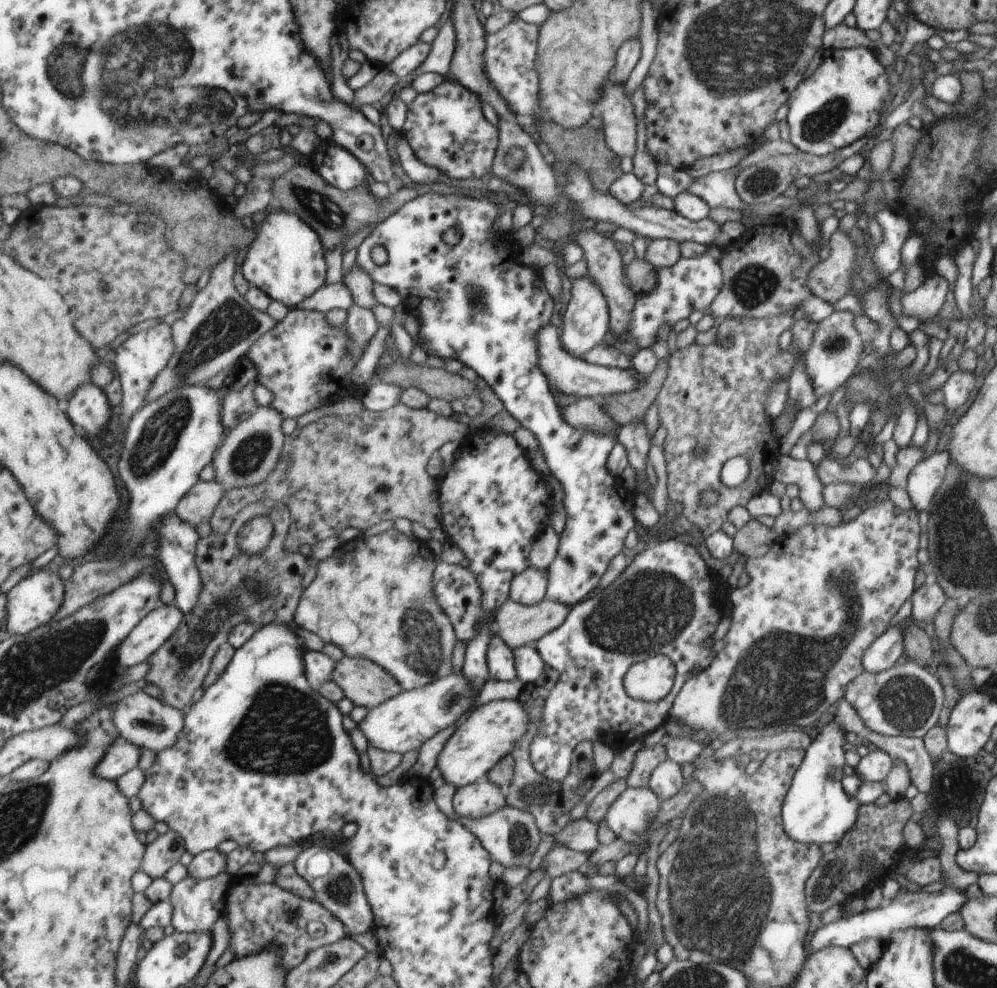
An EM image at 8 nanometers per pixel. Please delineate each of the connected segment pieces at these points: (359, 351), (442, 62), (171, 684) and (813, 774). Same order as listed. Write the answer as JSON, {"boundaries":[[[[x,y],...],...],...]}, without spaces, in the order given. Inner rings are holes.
{"boundaries":[[[[354,303],[354,306],[347,310],[348,332],[352,336],[352,344],[348,352],[354,358],[360,360],[369,340],[376,334],[379,324],[370,309]]],[[[450,16],[448,21],[440,27],[438,35],[432,42],[428,58],[414,70],[415,77],[427,72],[436,72],[448,81],[457,81],[449,76],[449,64],[455,51],[455,41],[456,33]]],[[[267,500],[258,504],[251,504],[246,507],[235,520],[230,532],[225,535],[219,535],[212,532],[207,537],[201,539],[197,550],[197,565],[203,576],[203,591],[200,597],[199,605],[184,617],[179,631],[164,644],[164,646],[149,660],[152,666],[149,674],[146,676],[150,682],[160,687],[163,701],[166,704],[181,708],[187,711],[190,706],[197,703],[205,694],[205,680],[210,674],[215,656],[222,648],[224,643],[229,642],[233,632],[242,623],[251,621],[257,625],[257,629],[262,629],[270,623],[292,623],[295,621],[301,600],[305,595],[304,576],[308,574],[310,565],[313,563],[304,554],[286,552],[286,538],[292,528],[292,512],[282,501]],[[266,514],[270,516],[280,516],[280,528],[276,528],[276,534],[270,543],[270,546],[260,554],[253,555],[246,552],[241,547],[241,530],[255,517]]],[[[830,721],[805,750],[804,762],[796,772],[792,789],[782,808],[784,829],[795,841],[806,844],[837,843],[855,826],[862,804],[858,799],[849,797],[841,785],[844,775],[842,768],[845,765],[842,744],[846,741],[847,733],[834,721]]]]}

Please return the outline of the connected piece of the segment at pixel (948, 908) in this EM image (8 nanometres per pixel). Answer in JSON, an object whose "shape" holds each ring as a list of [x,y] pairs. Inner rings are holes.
{"shape":[[[944,885],[940,890],[931,893],[926,891],[919,894],[906,892],[897,895],[894,899],[884,902],[877,909],[864,911],[823,925],[814,933],[811,942],[812,952],[830,945],[849,948],[855,942],[860,942],[865,938],[887,941],[892,932],[906,930],[906,928],[935,929],[946,916],[952,914],[952,912],[958,912],[968,899],[965,890],[963,891],[954,885]]]}

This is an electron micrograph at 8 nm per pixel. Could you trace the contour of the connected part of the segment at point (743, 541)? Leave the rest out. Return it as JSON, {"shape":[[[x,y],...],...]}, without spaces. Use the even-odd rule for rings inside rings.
{"shape":[[[750,519],[733,536],[733,552],[747,557],[761,557],[770,550],[778,534],[774,528],[762,525],[757,519]]]}

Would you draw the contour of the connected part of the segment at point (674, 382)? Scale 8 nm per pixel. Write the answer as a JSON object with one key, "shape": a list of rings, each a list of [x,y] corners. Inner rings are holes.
{"shape":[[[782,314],[763,319],[747,319],[746,317],[726,318],[717,329],[719,341],[708,345],[693,343],[684,348],[677,349],[669,358],[667,375],[658,391],[655,400],[658,402],[658,414],[661,425],[667,430],[663,450],[665,456],[666,483],[669,495],[673,494],[672,482],[676,482],[676,492],[682,494],[684,499],[698,499],[703,490],[718,492],[719,499],[715,506],[700,508],[696,502],[682,502],[682,514],[697,527],[704,537],[713,532],[720,531],[722,524],[728,519],[730,510],[738,505],[746,506],[748,501],[762,491],[768,490],[774,480],[773,468],[779,460],[778,437],[774,436],[772,418],[766,414],[766,400],[775,377],[783,377],[788,382],[796,356],[805,358],[808,370],[807,352],[816,335],[818,322],[806,319],[796,320],[792,314]],[[786,330],[793,330],[792,341],[782,350],[778,347],[778,337]],[[732,336],[734,343],[730,348],[722,348],[720,340]],[[702,456],[733,456],[746,457],[750,462],[750,479],[744,481],[737,488],[730,489],[722,484],[720,473],[723,464],[702,464]]]}

